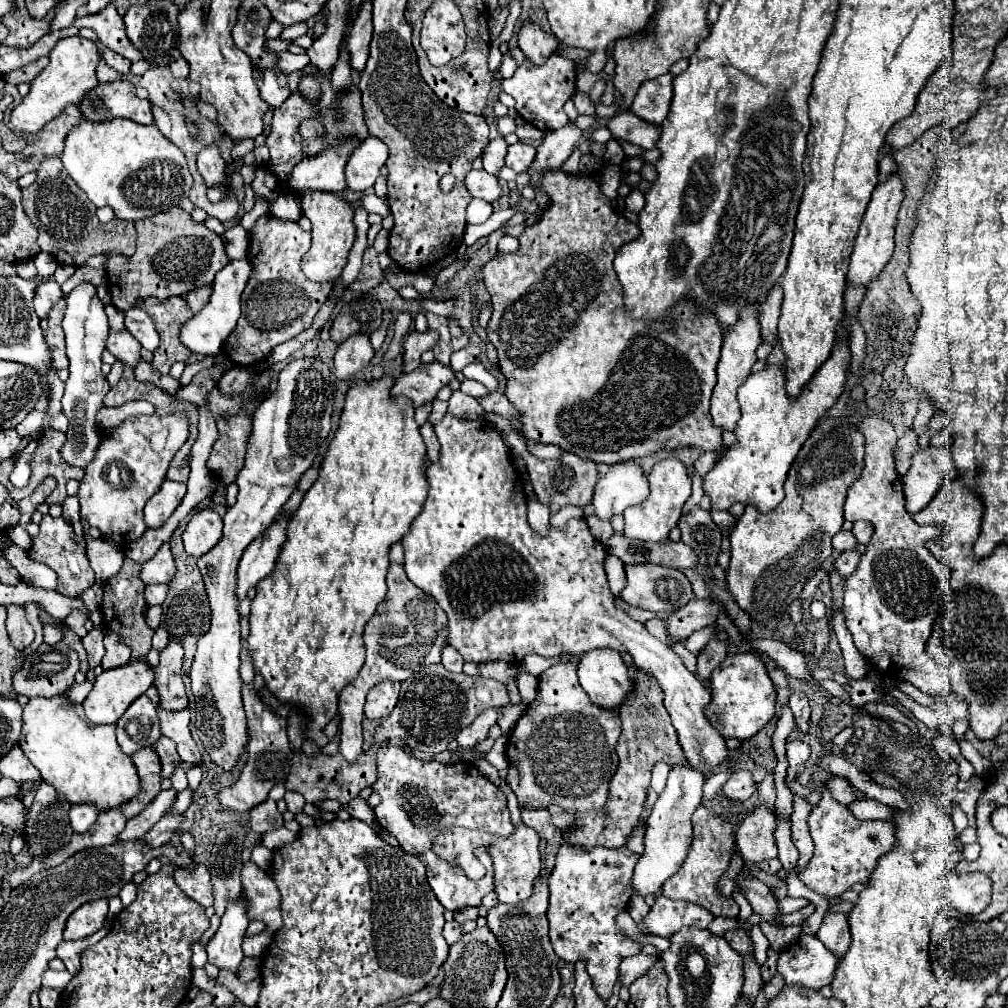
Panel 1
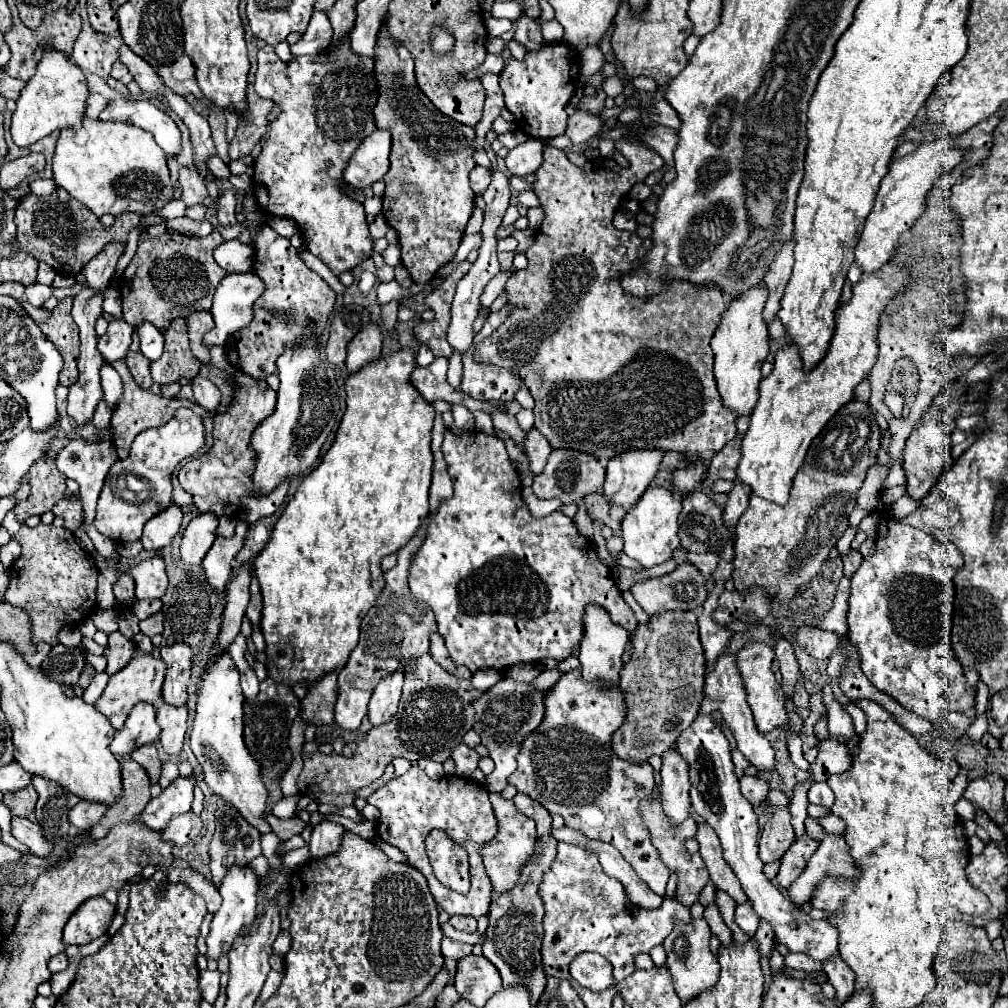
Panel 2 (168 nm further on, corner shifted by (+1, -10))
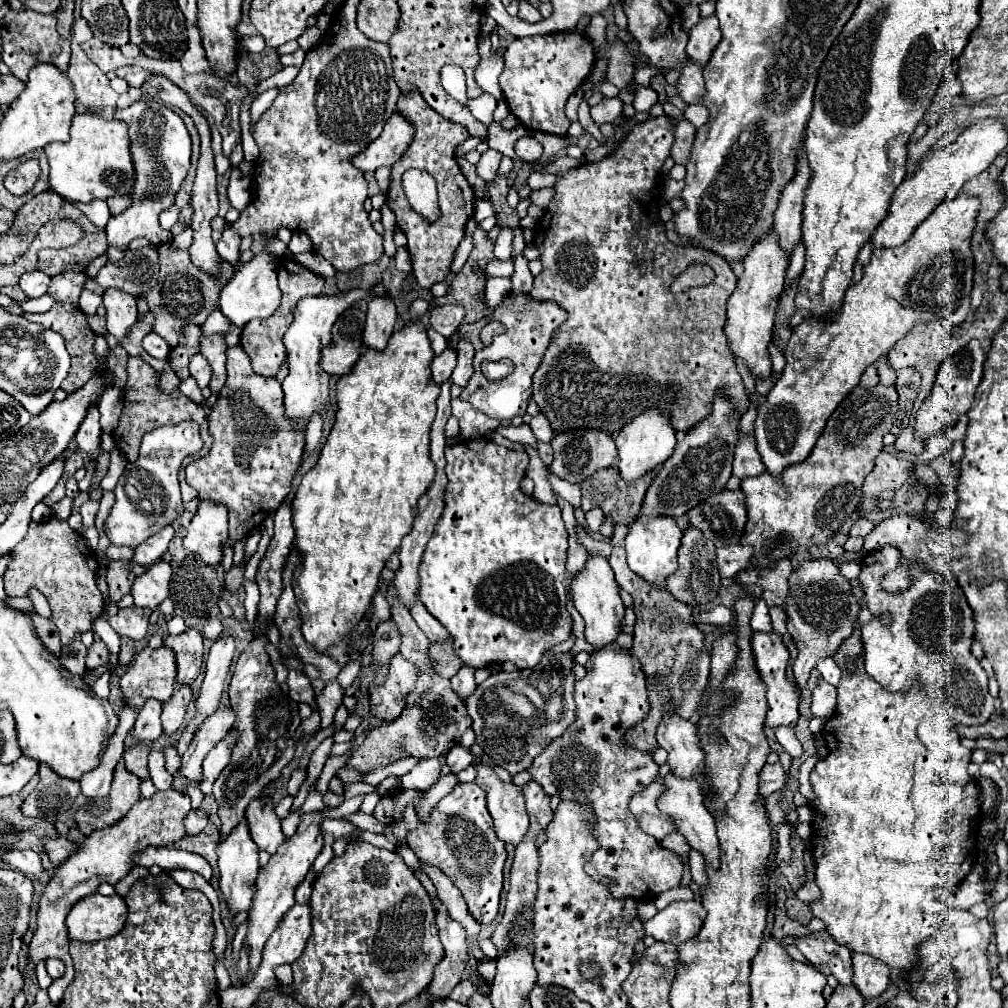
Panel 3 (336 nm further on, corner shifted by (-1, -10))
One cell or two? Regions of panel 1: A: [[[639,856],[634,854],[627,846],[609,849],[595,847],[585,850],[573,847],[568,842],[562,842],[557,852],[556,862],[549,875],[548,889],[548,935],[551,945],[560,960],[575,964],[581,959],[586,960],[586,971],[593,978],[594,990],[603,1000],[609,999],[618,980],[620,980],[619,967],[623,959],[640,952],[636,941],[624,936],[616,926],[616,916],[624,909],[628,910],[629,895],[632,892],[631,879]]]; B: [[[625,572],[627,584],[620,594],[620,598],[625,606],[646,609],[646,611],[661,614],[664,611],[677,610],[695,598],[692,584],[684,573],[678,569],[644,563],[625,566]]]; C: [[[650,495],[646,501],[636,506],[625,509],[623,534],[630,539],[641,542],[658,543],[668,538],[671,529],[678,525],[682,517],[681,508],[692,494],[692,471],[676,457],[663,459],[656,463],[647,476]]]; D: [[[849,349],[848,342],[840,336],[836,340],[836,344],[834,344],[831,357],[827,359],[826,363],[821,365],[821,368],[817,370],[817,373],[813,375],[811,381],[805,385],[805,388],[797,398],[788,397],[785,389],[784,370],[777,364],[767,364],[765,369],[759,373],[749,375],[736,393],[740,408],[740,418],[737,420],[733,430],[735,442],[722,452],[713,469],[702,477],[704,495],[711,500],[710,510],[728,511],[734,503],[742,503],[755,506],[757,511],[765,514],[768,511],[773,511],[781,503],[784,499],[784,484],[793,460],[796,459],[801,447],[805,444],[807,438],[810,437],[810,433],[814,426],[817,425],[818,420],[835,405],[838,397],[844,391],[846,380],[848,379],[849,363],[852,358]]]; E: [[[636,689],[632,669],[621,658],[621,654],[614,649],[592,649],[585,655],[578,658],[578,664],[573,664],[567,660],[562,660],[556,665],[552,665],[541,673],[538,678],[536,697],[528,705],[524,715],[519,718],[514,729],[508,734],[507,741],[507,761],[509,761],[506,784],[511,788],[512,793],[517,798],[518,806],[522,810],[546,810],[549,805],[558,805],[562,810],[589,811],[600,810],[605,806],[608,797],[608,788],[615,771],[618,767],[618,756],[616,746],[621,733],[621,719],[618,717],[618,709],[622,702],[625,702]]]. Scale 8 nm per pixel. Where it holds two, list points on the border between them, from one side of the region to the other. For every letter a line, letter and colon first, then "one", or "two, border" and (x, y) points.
A: one
B: one
C: one
D: one
E: two, border (576, 664), (578, 683), (588, 698), (602, 708), (617, 712)

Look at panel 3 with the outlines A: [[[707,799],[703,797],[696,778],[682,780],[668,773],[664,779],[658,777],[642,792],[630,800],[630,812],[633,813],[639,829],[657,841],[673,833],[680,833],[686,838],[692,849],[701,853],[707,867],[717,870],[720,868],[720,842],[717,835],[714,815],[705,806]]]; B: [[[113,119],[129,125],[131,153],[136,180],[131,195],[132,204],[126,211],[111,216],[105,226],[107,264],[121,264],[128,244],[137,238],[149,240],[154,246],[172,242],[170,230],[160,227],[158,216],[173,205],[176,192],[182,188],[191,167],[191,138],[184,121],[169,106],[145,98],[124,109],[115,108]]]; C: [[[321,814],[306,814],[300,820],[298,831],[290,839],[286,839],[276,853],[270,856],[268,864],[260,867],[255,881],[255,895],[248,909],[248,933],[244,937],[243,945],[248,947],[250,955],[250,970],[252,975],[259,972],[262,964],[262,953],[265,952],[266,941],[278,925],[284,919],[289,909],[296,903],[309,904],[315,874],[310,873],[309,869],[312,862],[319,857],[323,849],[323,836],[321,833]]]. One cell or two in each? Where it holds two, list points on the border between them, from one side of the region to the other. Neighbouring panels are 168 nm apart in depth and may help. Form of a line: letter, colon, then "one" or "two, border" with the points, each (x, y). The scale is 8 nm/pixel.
A: two, border (663, 779), (666, 790), (660, 796), (658, 805), (674, 820), (677, 831)
B: one
C: two, border (309, 873), (295, 888), (294, 899), (297, 902)

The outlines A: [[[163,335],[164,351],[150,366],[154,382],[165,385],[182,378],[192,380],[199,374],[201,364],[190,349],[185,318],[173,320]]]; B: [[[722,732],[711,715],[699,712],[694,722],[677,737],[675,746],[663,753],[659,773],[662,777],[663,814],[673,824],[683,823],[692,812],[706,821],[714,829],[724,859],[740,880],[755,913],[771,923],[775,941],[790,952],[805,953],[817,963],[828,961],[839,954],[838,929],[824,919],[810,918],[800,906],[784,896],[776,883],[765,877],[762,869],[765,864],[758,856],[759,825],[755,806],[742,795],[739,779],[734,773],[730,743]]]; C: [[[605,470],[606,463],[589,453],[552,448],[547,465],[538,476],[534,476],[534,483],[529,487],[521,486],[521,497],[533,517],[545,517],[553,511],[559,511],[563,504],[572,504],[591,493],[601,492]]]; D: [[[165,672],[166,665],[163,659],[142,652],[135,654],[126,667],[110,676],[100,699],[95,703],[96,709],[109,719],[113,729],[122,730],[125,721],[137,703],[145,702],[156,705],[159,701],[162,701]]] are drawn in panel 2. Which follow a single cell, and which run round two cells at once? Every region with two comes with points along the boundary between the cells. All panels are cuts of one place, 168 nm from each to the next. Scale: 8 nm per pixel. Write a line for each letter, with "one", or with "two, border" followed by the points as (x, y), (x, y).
A: one
B: two, border (675, 746), (688, 764), (690, 782), (688, 794), (692, 811)
C: two, border (531, 486), (531, 489), (539, 497), (557, 497), (563, 503)
D: one

